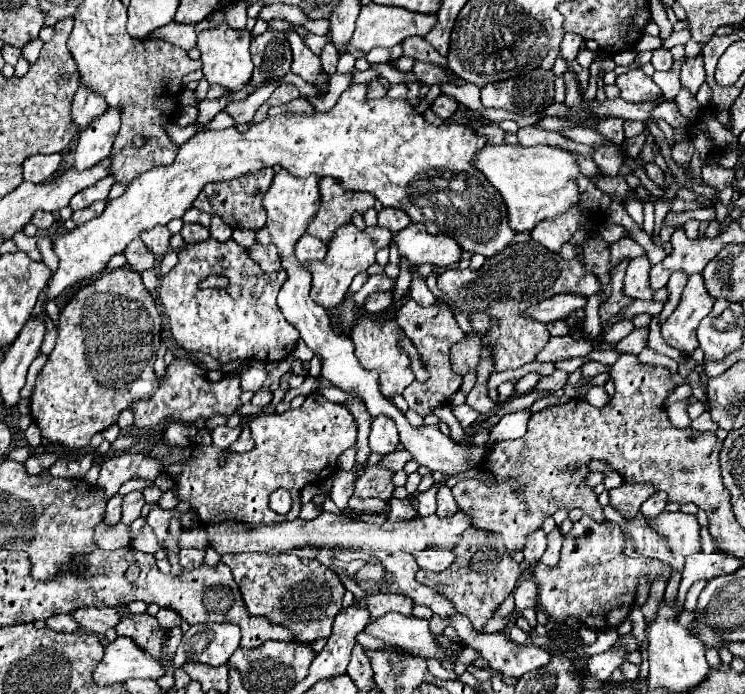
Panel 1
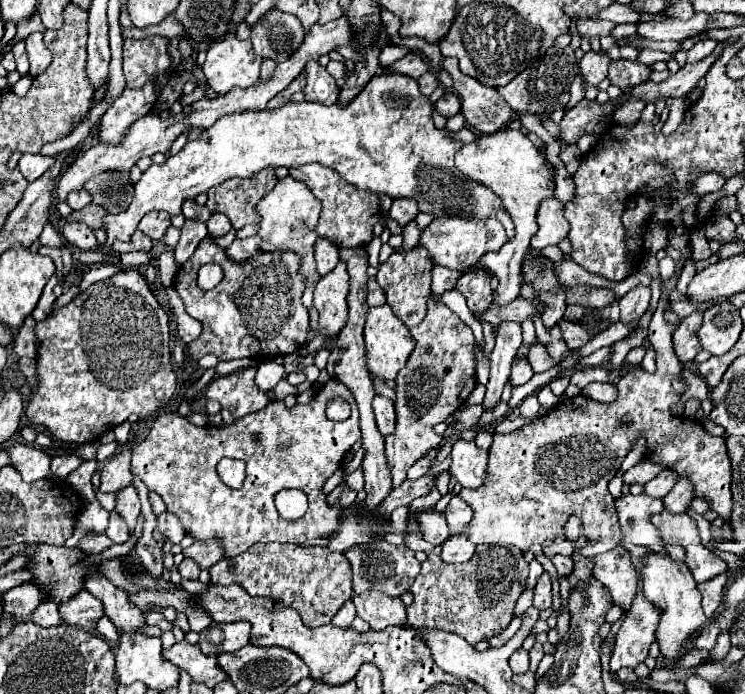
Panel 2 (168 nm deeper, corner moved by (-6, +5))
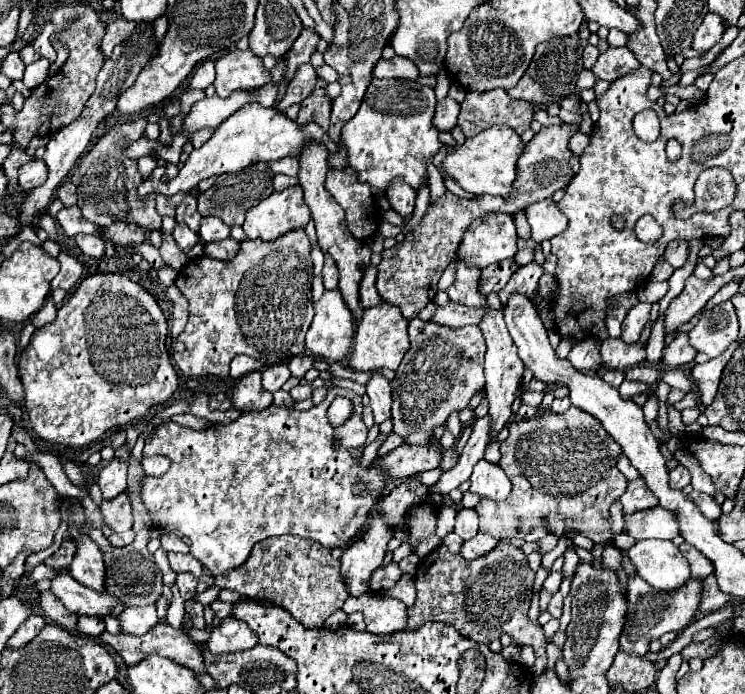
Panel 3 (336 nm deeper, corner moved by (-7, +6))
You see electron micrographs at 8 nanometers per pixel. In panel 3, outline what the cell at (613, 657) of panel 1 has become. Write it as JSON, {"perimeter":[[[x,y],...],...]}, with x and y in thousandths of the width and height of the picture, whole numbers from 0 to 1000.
{"perimeter":[[[854,824],[843,830],[843,885],[840,899],[832,914],[832,931],[838,939],[848,945],[864,945],[870,939],[870,928],[878,919],[886,919],[894,911],[915,911],[932,885],[937,882],[942,865],[942,836],[926,830],[923,839],[902,853],[878,850],[870,839],[864,839]]]}

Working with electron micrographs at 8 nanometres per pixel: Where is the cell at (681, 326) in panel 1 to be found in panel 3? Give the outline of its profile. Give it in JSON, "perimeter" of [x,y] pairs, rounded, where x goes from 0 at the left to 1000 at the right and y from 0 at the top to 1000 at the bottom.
{"perimeter":[[[907,484],[894,501],[891,501],[891,516],[889,524],[897,530],[910,530],[910,527],[921,527],[926,522],[932,522],[934,516],[934,504],[923,496],[923,484]]]}

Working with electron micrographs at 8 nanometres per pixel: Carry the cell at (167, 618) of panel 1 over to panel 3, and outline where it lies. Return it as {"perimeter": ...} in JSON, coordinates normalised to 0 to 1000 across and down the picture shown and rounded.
{"perimeter":[[[185,873],[185,876],[172,876],[161,888],[161,905],[164,914],[177,914],[177,916],[193,916],[204,902],[212,899],[209,888],[209,873]]]}

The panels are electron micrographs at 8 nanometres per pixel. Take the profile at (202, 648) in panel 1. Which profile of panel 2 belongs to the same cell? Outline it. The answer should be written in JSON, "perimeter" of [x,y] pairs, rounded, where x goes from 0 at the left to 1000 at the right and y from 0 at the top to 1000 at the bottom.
{"perimeter":[[[332,895],[315,898],[283,898],[278,906],[267,909],[267,935],[275,944],[297,944],[305,938],[321,938],[334,927],[337,901]]]}

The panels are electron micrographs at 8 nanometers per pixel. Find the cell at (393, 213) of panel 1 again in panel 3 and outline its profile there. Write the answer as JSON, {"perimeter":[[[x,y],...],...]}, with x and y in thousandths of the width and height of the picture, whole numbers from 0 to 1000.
{"perimeter":[[[529,256],[521,271],[518,271],[518,285],[523,297],[537,308],[537,311],[550,311],[556,303],[556,288],[558,288],[558,274],[548,268],[540,256]]]}

